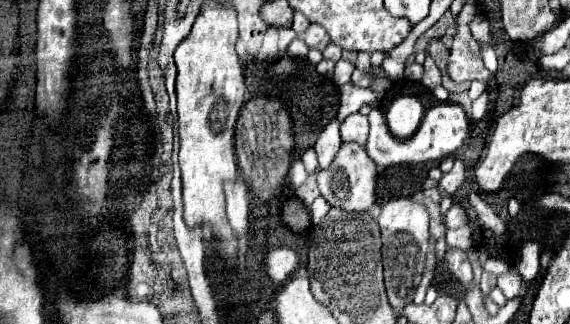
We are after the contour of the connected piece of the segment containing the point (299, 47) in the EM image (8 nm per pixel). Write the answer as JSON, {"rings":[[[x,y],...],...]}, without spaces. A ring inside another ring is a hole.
{"rings":[[[298,36],[298,38],[288,46],[286,54],[288,54],[288,56],[294,56],[294,58],[306,58],[306,54],[308,54],[308,46],[306,46],[306,42]]]}

